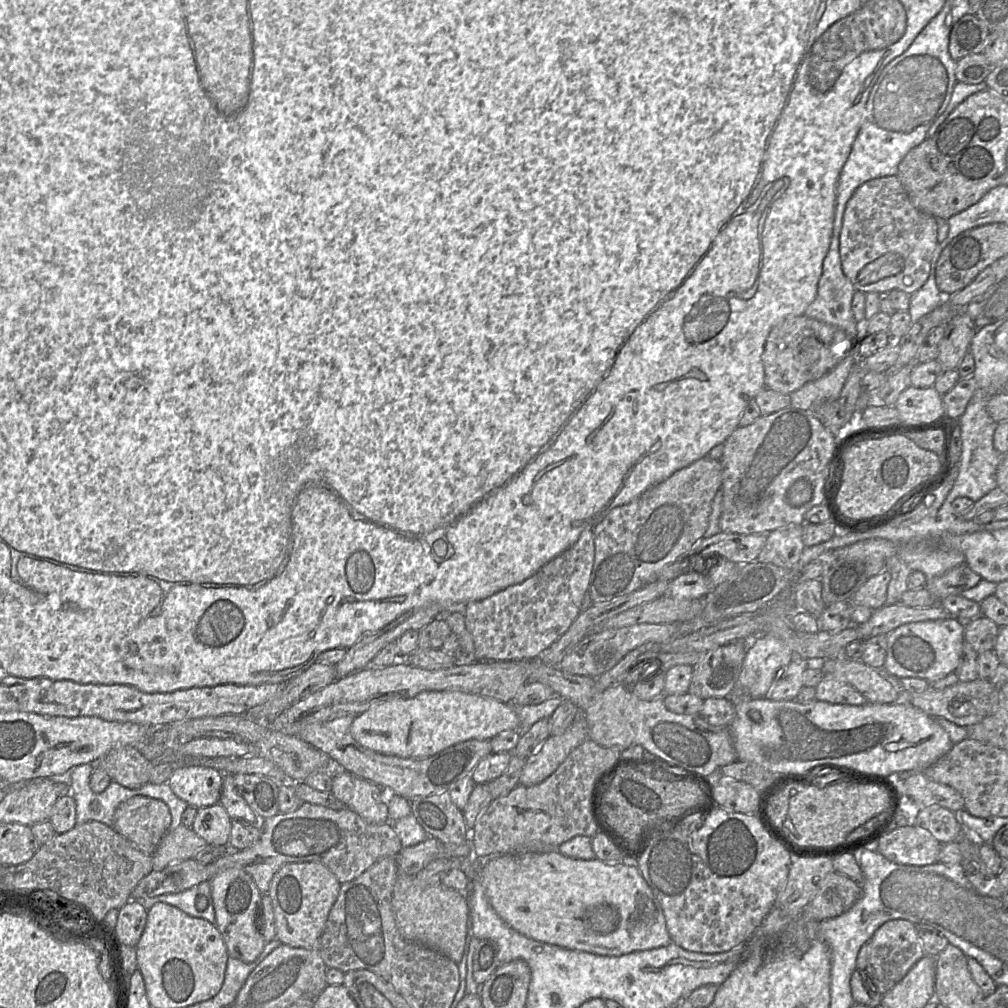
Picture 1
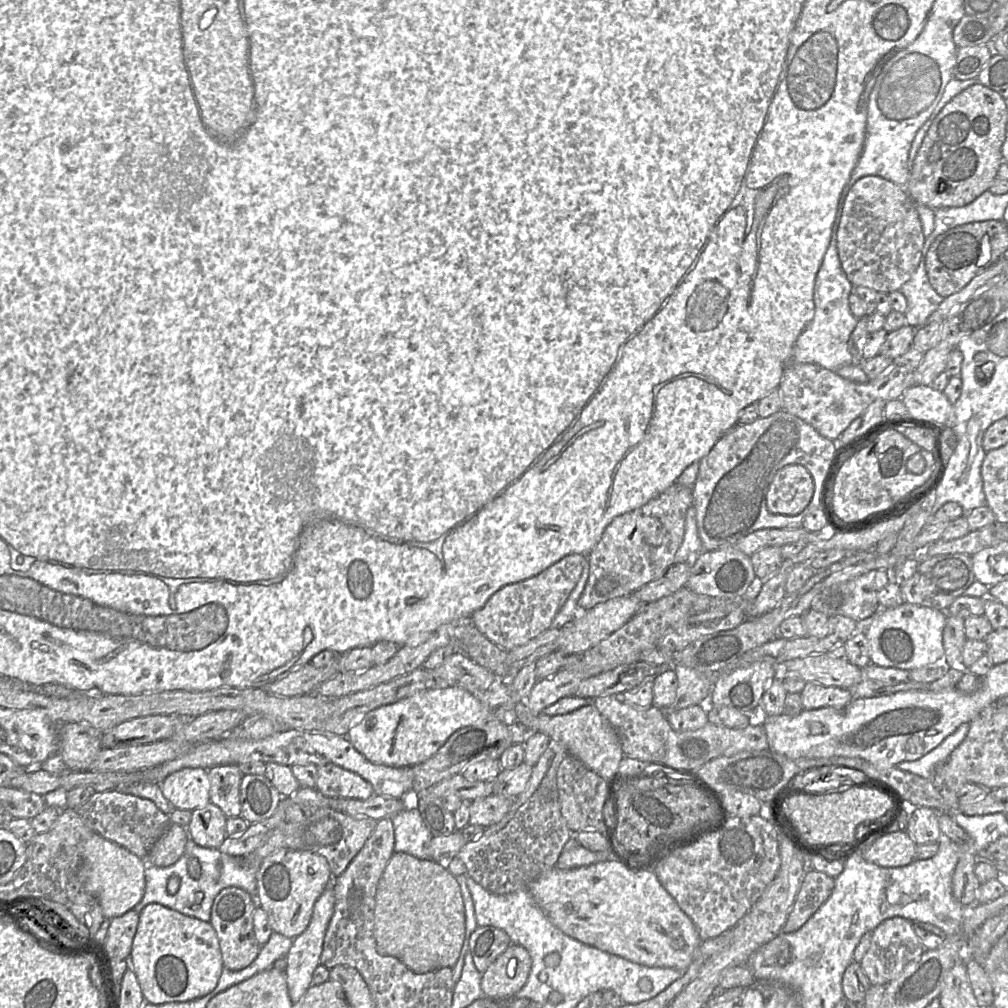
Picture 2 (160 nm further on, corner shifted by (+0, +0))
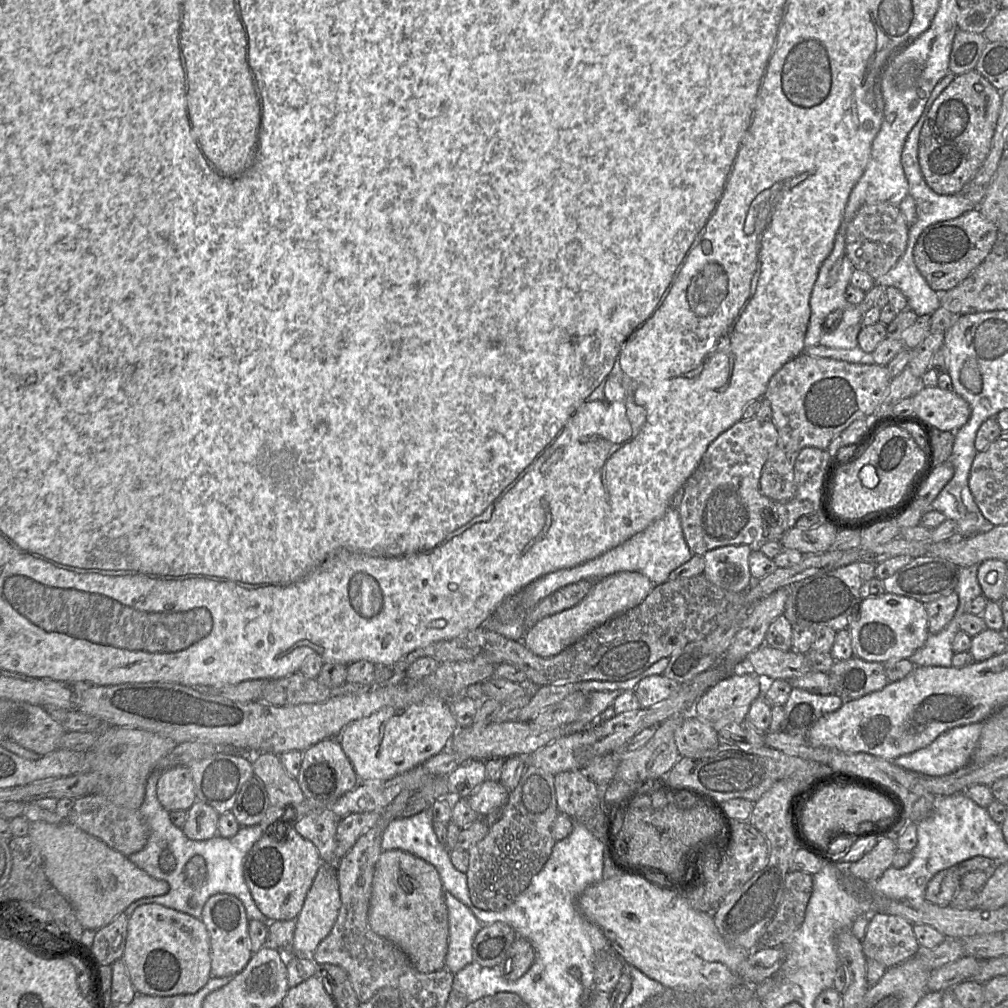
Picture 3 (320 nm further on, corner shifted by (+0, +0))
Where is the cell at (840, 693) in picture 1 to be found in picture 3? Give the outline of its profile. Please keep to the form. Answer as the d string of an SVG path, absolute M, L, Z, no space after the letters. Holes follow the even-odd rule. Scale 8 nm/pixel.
M792 688L783 705L786 732L794 736L806 736L815 722L827 713L838 710L843 700L837 694L813 694L800 688Z

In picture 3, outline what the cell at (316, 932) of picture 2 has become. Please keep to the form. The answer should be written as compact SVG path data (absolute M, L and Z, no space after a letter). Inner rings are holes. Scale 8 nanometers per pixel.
M323 863L307 892L303 907L296 919L296 928L291 943L294 956L313 958L320 942L330 933L341 907L337 865Z

